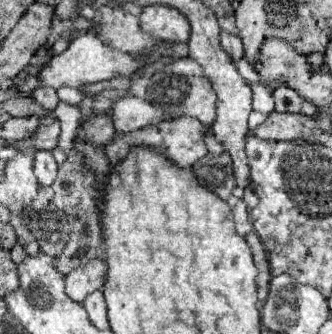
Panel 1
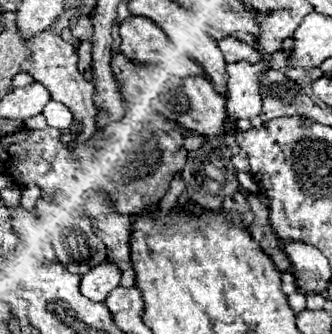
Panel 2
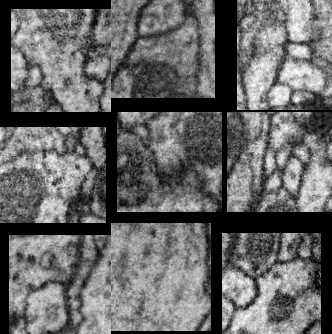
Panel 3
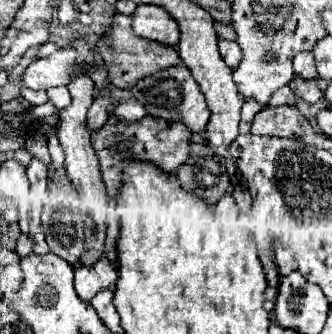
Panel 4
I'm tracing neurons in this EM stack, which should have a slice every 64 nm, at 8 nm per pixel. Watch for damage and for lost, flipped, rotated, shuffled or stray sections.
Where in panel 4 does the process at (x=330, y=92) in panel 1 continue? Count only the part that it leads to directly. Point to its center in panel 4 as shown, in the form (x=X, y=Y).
(x=310, y=91)

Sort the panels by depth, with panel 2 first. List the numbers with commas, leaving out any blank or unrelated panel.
2, 3, 4, 1

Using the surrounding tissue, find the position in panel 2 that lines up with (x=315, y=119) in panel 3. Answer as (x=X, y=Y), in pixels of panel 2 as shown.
(x=14, y=155)

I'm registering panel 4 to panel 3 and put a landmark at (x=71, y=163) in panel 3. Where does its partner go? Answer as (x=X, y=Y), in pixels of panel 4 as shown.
(x=246, y=147)

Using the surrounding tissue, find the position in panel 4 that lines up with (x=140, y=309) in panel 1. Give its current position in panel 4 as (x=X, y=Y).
(x=148, y=310)

